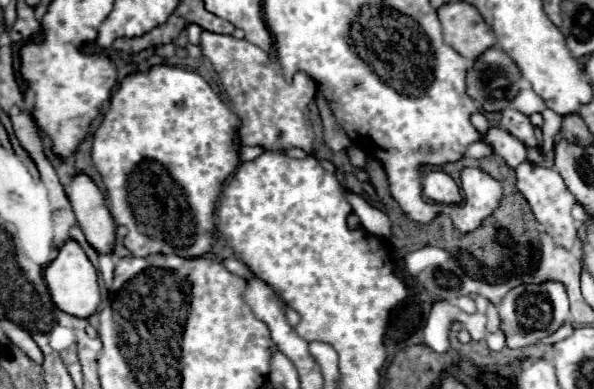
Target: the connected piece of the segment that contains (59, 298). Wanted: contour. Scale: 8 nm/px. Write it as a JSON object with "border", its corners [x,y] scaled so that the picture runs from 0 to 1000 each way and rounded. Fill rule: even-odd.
{"border":[[[128,620],[108,625],[98,661],[74,692],[74,717],[77,717],[81,748],[88,758],[88,774],[101,799],[125,810],[131,820],[148,820],[155,805],[162,805],[162,794],[168,784],[165,702]]]}

